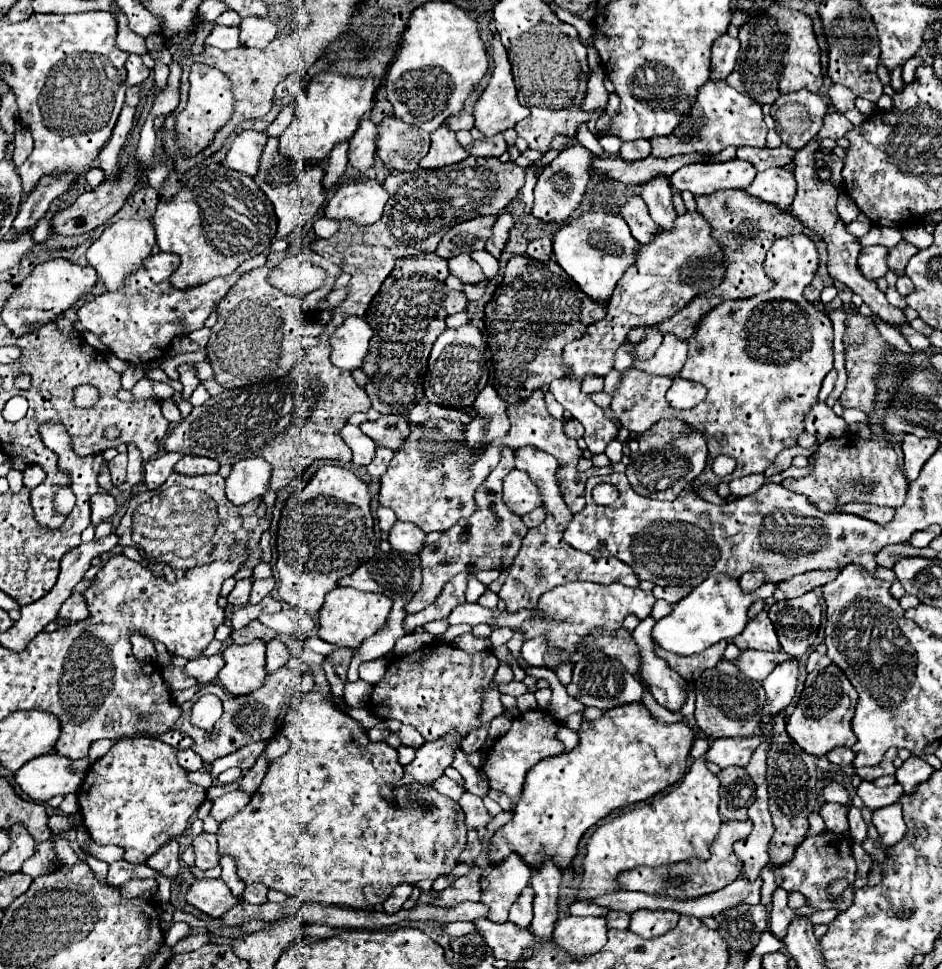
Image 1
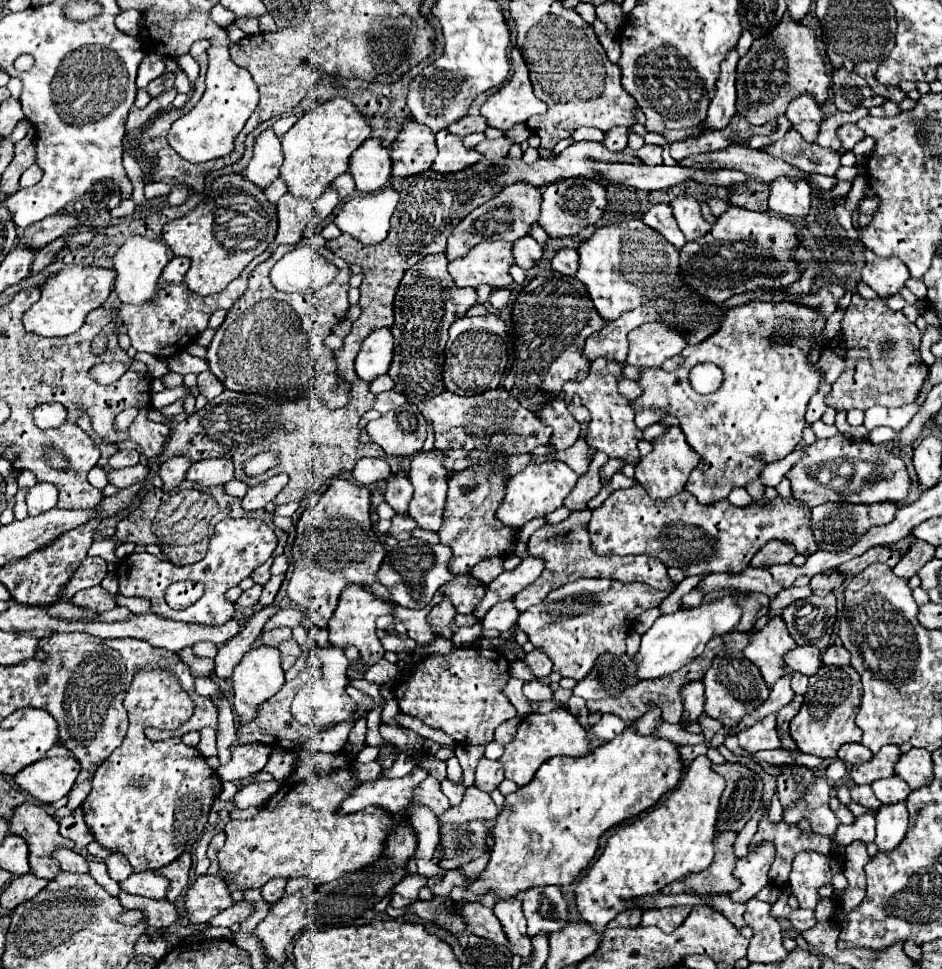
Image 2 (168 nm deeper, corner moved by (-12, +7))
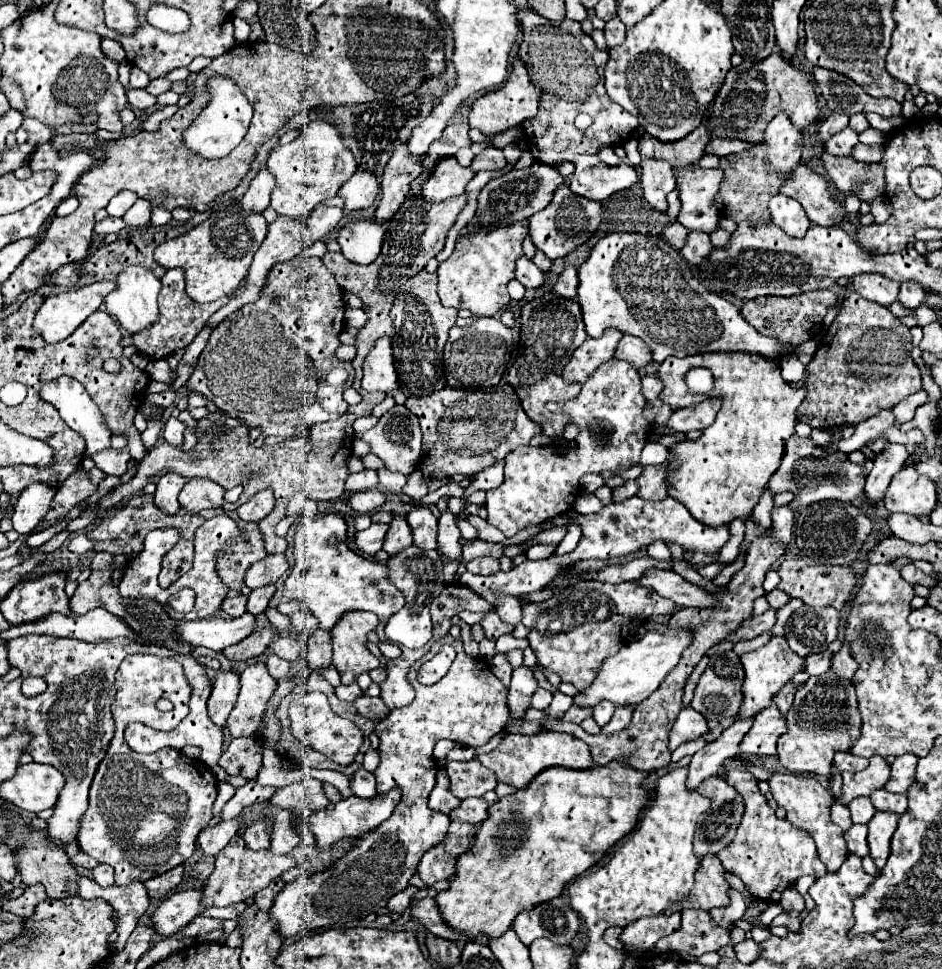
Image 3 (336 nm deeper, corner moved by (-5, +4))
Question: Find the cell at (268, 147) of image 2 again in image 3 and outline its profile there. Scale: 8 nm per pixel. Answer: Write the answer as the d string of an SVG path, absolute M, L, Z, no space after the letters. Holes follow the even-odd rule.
M263 167L259 175L251 181L249 191L243 195L241 207L245 213L263 213L269 207L269 195L273 191L275 177Z

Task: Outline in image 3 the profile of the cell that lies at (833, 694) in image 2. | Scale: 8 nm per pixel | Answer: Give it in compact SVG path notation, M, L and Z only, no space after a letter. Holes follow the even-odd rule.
M829 671L821 677L809 677L807 683L797 689L795 701L787 713L787 733L781 735L777 743L777 759L789 773L815 773L831 777L833 755L837 751L849 751L859 735L861 735L861 715L857 709L855 687L851 681L841 679L833 671Z

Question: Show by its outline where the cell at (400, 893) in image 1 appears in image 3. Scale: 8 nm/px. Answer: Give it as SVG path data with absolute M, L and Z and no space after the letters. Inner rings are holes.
M409 885L405 891L401 891L401 893L397 893L397 895L393 895L393 897L389 899L387 909L389 909L389 911L403 913L403 911L409 907L409 903L411 903L411 899L413 899L413 895L415 895L415 893L417 893L417 887Z

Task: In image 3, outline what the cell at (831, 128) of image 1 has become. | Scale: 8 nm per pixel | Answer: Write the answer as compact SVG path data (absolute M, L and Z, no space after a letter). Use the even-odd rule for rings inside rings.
M847 127L825 143L825 151L833 157L849 157L855 145L857 145L857 133Z

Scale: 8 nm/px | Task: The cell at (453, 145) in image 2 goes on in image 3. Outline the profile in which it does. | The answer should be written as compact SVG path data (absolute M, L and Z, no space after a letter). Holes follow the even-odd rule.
M455 157L441 159L431 177L423 183L423 199L427 203L441 203L449 197L459 197L473 177L475 173L469 167L461 167Z

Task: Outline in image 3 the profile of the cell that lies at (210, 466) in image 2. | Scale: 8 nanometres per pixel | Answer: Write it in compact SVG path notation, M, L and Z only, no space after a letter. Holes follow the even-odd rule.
M191 479L179 493L179 503L187 513L201 513L203 509L223 507L225 489L211 479Z

